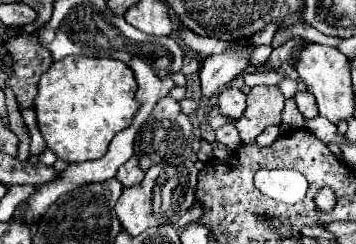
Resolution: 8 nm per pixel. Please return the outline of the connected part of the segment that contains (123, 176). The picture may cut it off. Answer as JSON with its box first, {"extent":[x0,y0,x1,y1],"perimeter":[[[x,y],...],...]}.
{"extent":[116,158,144,188],"perimeter":[[[130,158],[126,164],[122,164],[120,168],[118,168],[118,174],[116,174],[116,178],[128,188],[128,186],[134,186],[134,184],[138,184],[142,178],[144,178],[144,172],[140,170],[140,166],[138,166],[138,158]]]}

